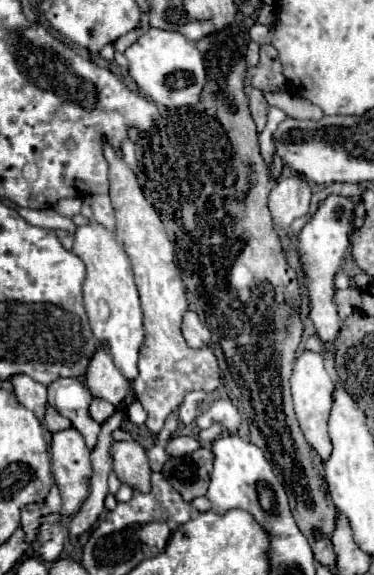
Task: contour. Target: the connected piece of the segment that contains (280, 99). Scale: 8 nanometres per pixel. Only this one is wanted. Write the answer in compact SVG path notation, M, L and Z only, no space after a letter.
M264 92L264 98L268 100L268 104L272 106L278 106L280 110L284 110L288 116L302 116L302 118L308 118L308 120L320 120L324 116L324 112L310 104L306 98L302 96L296 96L296 94L290 94L290 92Z

